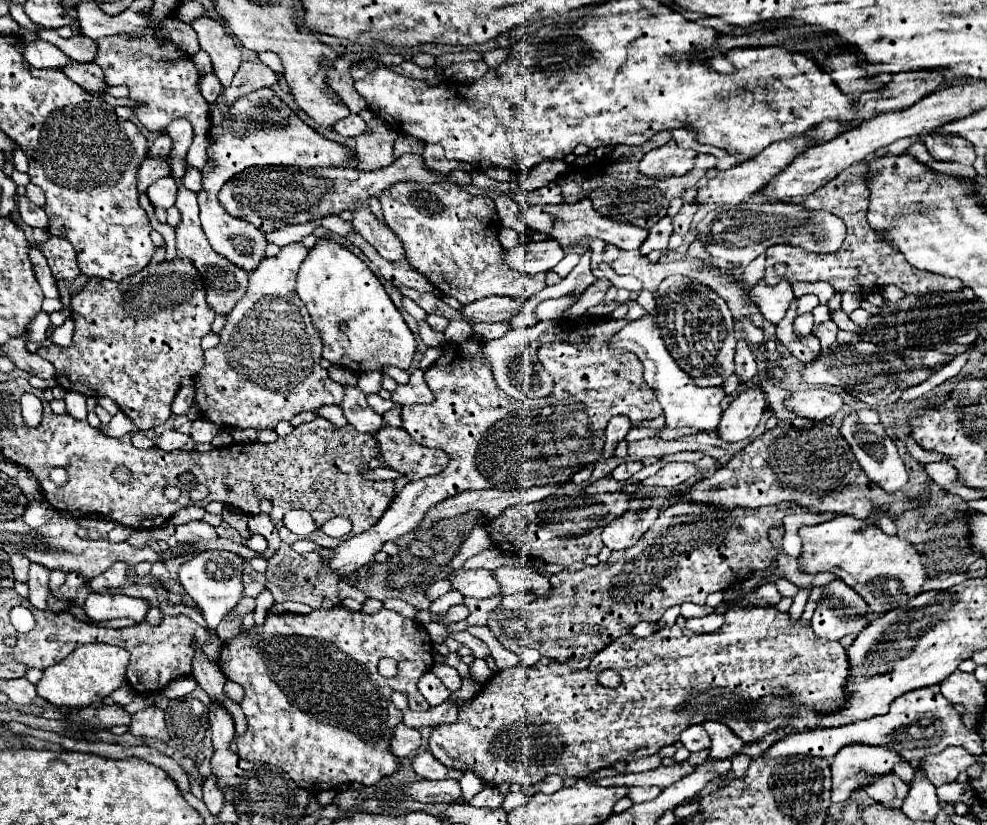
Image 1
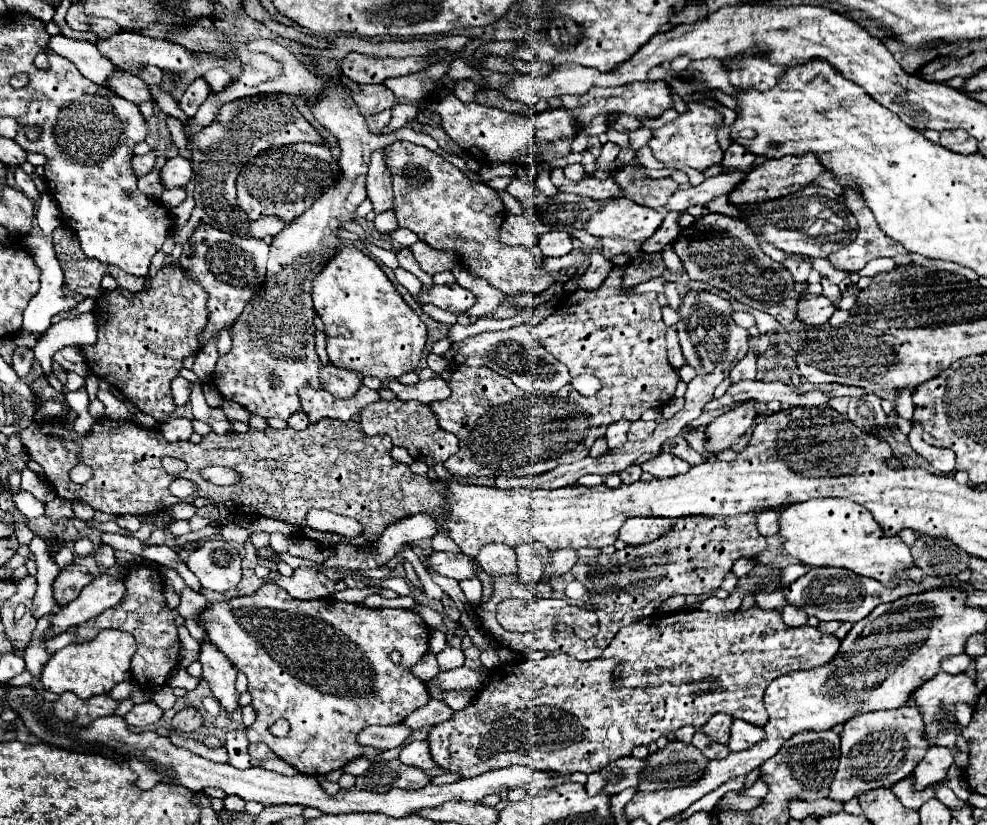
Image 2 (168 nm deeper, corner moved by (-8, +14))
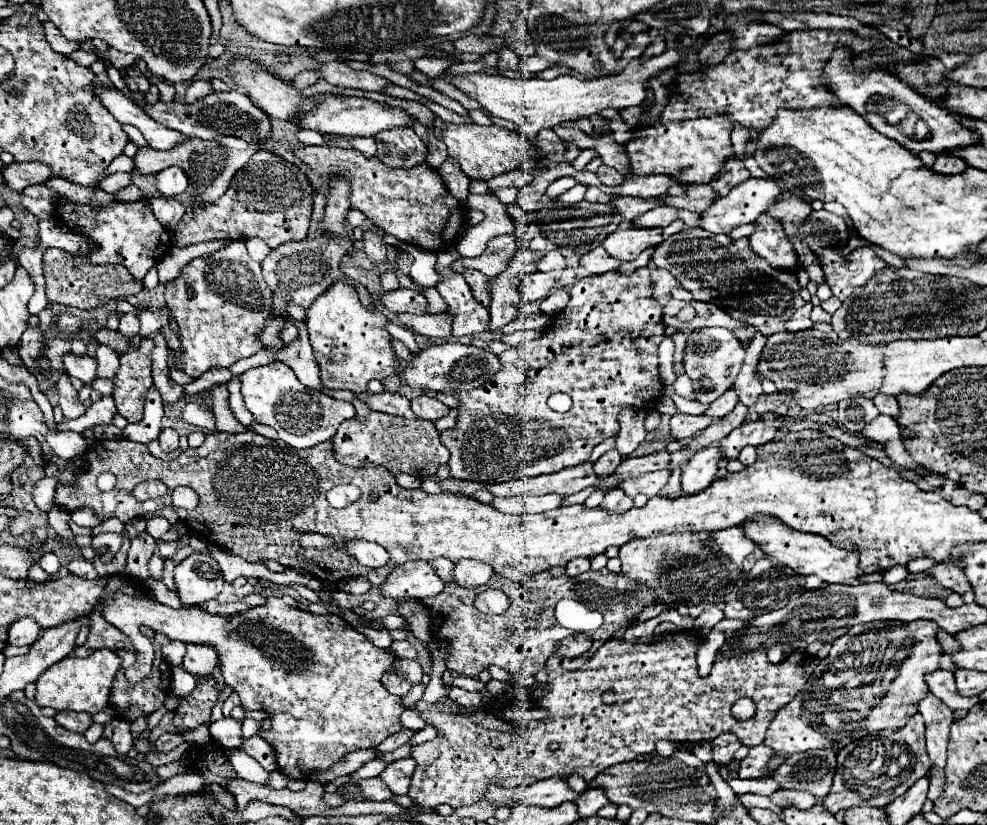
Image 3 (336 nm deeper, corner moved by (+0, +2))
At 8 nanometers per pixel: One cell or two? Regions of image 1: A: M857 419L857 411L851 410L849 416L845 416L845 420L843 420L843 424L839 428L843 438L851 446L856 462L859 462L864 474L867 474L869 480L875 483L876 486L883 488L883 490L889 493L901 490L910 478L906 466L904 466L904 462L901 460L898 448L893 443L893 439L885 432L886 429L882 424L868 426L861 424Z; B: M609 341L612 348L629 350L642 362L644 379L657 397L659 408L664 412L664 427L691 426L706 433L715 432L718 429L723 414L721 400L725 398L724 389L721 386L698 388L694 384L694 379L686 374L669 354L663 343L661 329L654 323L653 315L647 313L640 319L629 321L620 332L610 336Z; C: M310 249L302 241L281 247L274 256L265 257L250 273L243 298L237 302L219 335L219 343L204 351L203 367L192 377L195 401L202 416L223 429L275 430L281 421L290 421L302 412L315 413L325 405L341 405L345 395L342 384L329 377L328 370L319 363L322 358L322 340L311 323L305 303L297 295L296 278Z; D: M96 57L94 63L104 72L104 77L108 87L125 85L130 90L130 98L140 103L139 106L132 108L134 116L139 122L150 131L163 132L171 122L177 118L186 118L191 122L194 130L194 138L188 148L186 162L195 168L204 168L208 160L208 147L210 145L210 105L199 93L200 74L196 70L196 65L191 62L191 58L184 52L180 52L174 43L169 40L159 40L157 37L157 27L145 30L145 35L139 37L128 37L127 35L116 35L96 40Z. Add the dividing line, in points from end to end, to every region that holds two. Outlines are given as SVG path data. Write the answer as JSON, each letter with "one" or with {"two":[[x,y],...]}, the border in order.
{"A":"one","B":"one","C":"one","D":"one"}

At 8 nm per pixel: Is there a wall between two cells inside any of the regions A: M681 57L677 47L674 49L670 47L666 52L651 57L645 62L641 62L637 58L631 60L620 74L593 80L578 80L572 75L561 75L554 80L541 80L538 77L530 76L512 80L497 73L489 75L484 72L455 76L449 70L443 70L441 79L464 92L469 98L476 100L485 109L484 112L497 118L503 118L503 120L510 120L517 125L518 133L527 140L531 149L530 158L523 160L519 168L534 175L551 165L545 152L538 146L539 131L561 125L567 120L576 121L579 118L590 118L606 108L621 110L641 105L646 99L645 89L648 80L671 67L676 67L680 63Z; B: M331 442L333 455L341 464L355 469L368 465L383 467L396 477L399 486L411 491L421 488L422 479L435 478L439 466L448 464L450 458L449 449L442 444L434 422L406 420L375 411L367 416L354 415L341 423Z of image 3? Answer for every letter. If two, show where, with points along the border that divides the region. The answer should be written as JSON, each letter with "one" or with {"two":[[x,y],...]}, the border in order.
{"A":"one","B":{"two":[[395,476],[399,472],[405,472],[421,479]]}}

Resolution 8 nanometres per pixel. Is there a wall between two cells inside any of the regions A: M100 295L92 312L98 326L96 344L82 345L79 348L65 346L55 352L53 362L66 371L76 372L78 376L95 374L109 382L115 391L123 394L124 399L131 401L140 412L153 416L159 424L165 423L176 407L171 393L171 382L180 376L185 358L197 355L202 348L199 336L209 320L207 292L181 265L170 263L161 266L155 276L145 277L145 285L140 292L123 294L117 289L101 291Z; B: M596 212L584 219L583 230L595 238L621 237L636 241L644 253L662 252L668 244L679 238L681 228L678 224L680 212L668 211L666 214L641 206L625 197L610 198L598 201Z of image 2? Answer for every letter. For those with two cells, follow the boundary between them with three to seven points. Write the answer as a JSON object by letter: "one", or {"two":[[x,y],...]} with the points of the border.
{"A":{"two":[[78,348],[83,360],[90,372]]},"B":{"two":[[665,214],[654,232],[639,244]]}}

